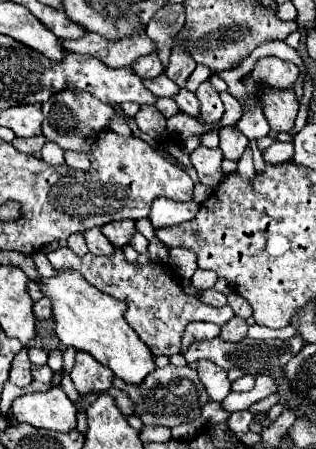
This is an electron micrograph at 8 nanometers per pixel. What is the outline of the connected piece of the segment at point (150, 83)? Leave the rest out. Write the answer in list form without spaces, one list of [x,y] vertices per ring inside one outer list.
[[[159,75],[157,79],[147,79],[143,83],[157,97],[173,97],[175,91],[179,91],[179,87],[175,83],[171,83],[171,79],[167,75]]]

